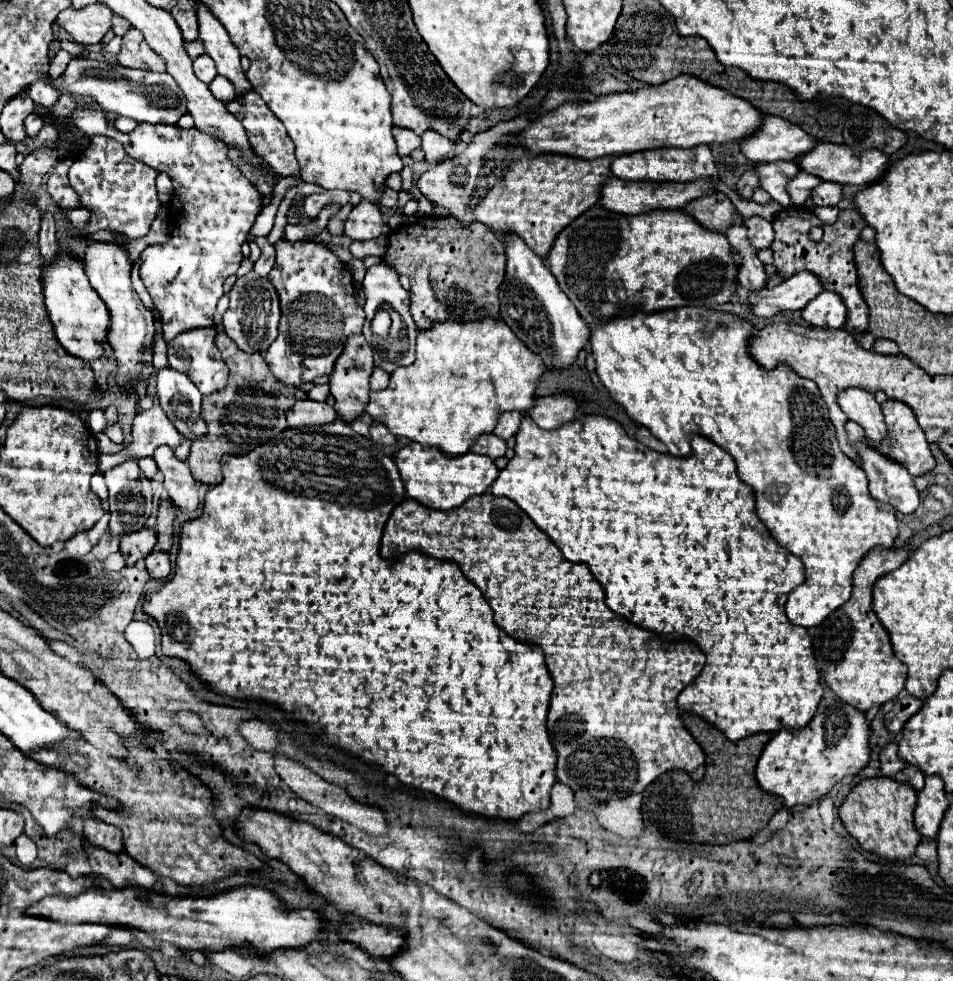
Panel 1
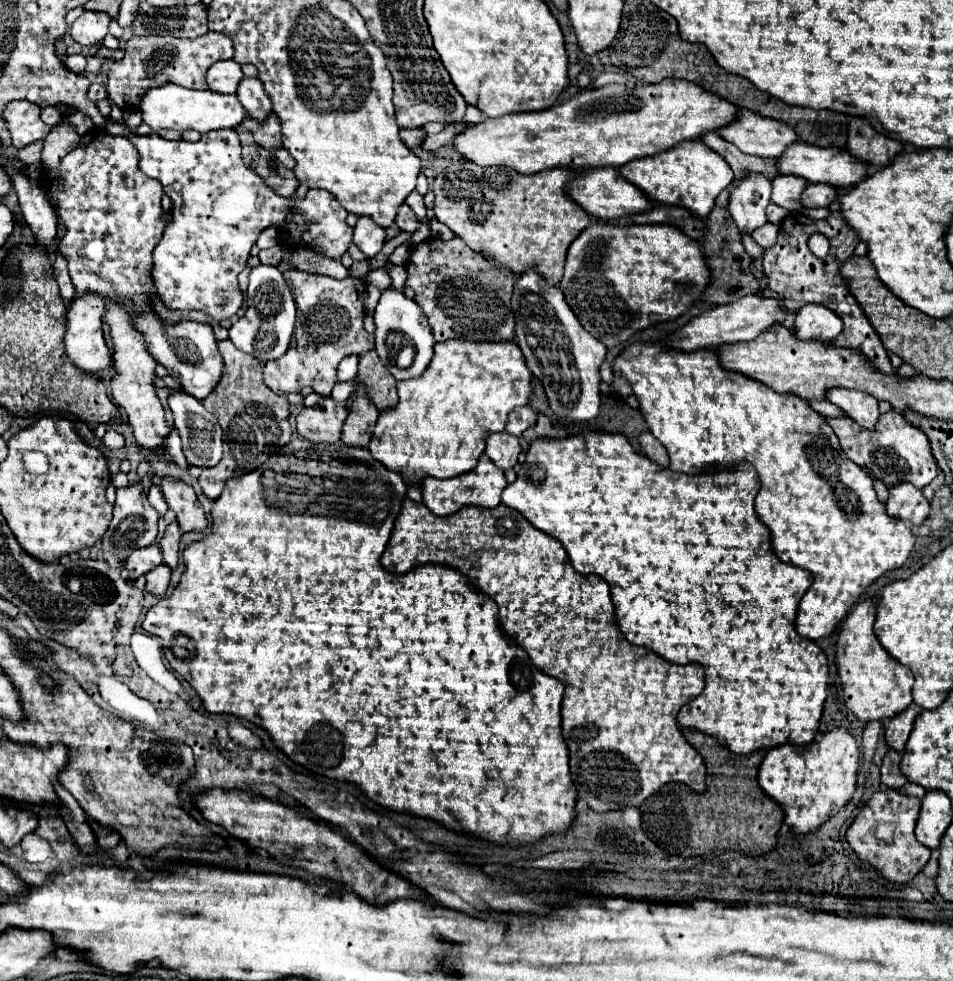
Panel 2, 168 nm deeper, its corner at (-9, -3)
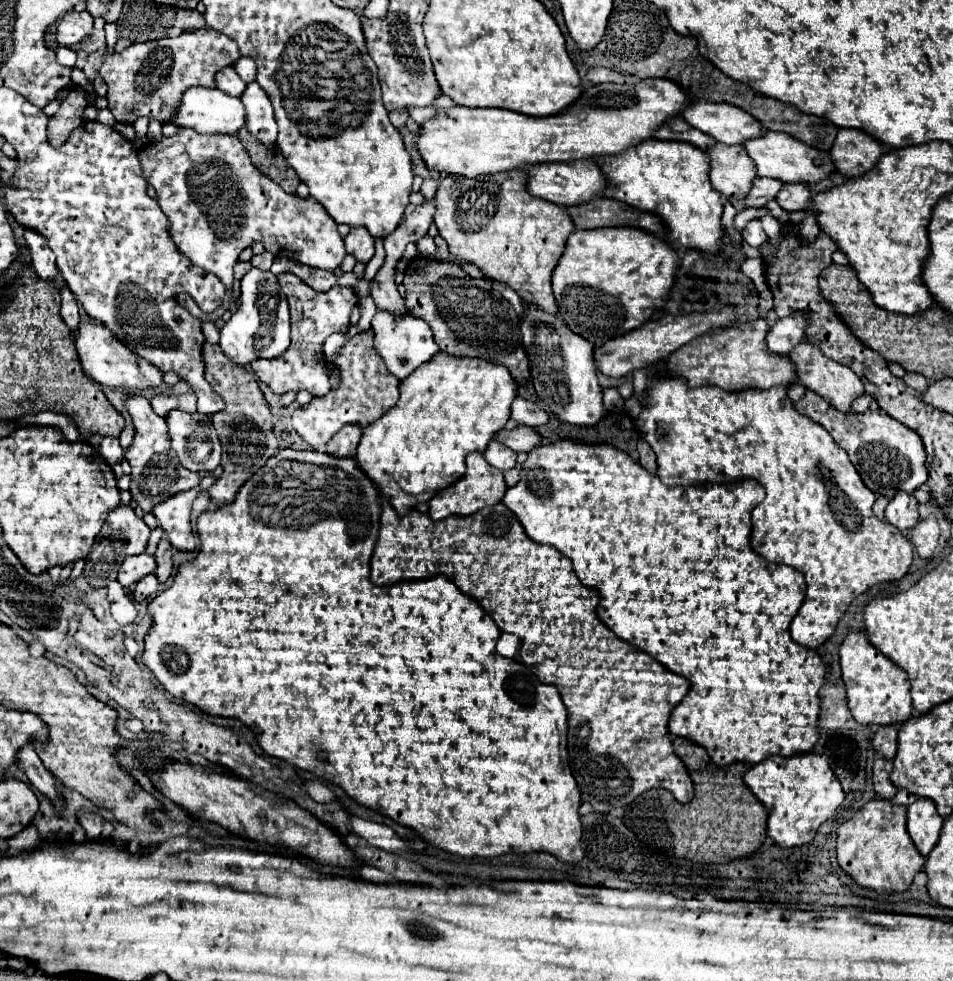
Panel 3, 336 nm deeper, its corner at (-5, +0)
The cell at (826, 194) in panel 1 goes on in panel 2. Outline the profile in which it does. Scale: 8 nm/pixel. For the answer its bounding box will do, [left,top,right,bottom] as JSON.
[801,185,835,207]

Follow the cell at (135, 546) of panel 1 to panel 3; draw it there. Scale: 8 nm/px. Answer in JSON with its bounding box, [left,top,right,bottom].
[117,552,155,588]

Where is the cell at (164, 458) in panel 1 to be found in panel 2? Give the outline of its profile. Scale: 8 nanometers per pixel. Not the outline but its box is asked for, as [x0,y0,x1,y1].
[161,477,207,533]

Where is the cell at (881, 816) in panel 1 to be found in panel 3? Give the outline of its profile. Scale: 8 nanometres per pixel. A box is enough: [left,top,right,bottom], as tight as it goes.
[837,798,925,892]

